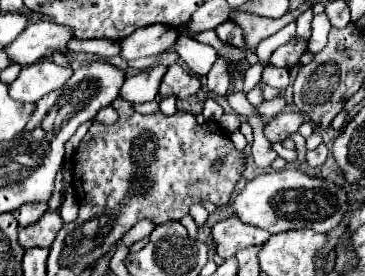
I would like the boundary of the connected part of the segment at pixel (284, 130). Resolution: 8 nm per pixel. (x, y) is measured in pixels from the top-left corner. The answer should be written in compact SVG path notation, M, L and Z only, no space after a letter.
M284 112L284 114L278 114L276 118L272 118L266 128L264 128L264 134L270 142L282 142L286 140L290 134L298 132L298 128L304 124L304 118L300 112Z

